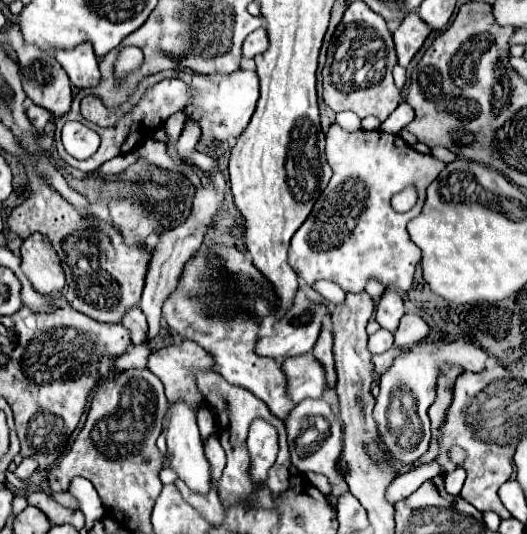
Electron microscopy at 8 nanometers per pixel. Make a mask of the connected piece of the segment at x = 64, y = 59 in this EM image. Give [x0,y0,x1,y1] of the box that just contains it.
[57,43,101,89]

